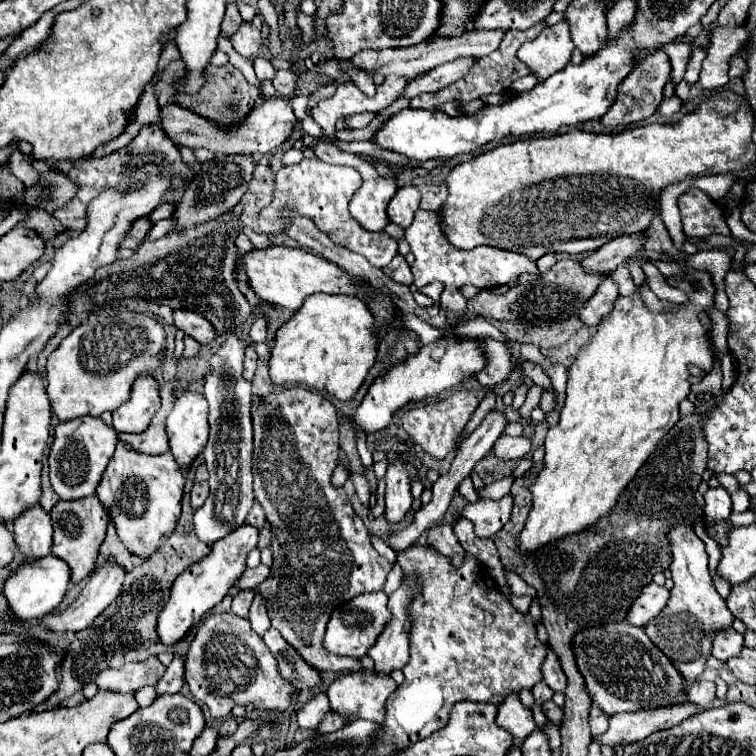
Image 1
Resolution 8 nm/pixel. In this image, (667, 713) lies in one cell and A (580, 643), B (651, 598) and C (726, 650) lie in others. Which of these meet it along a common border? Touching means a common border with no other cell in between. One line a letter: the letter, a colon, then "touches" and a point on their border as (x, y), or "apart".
A: touches (647, 708)
B: apart
C: apart

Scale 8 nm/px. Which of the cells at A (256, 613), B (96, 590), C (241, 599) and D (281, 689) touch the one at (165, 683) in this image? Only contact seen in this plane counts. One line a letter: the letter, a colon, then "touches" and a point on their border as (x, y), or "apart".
A: apart
B: apart
C: apart
D: touches (183, 670)

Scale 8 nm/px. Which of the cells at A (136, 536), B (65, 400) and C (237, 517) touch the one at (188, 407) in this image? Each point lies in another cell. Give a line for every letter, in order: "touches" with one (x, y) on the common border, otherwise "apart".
A: touches (175, 460)
B: apart
C: touches (208, 421)

